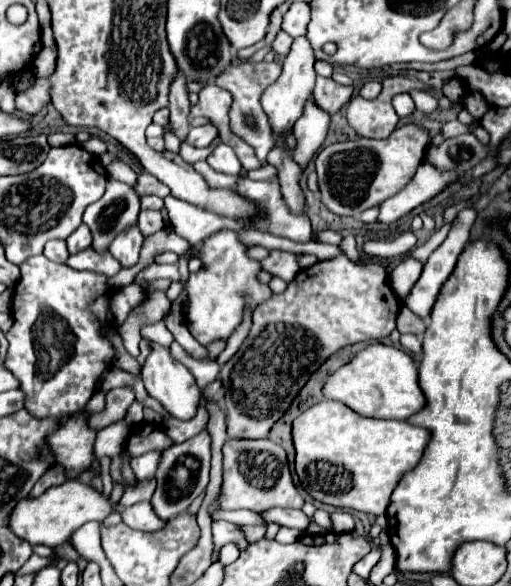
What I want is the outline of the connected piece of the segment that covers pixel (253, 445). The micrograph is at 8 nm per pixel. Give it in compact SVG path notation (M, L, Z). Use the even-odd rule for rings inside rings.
M228 438L222 446L222 452L224 452L224 486L220 494L220 510L248 508L252 512L262 512L272 506L302 508L304 498L294 488L288 458L280 444L268 438L258 440Z

